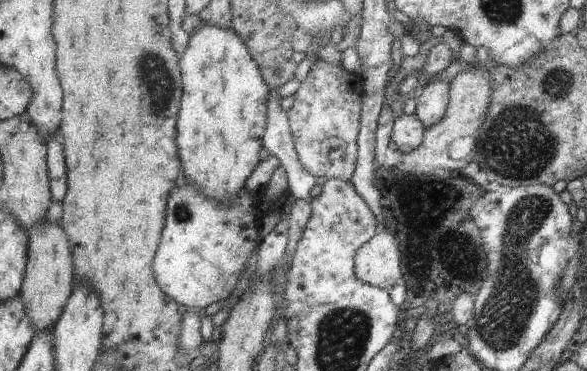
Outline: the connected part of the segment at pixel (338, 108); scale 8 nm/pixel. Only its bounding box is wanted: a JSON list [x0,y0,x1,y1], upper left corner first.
[287,60,363,182]

